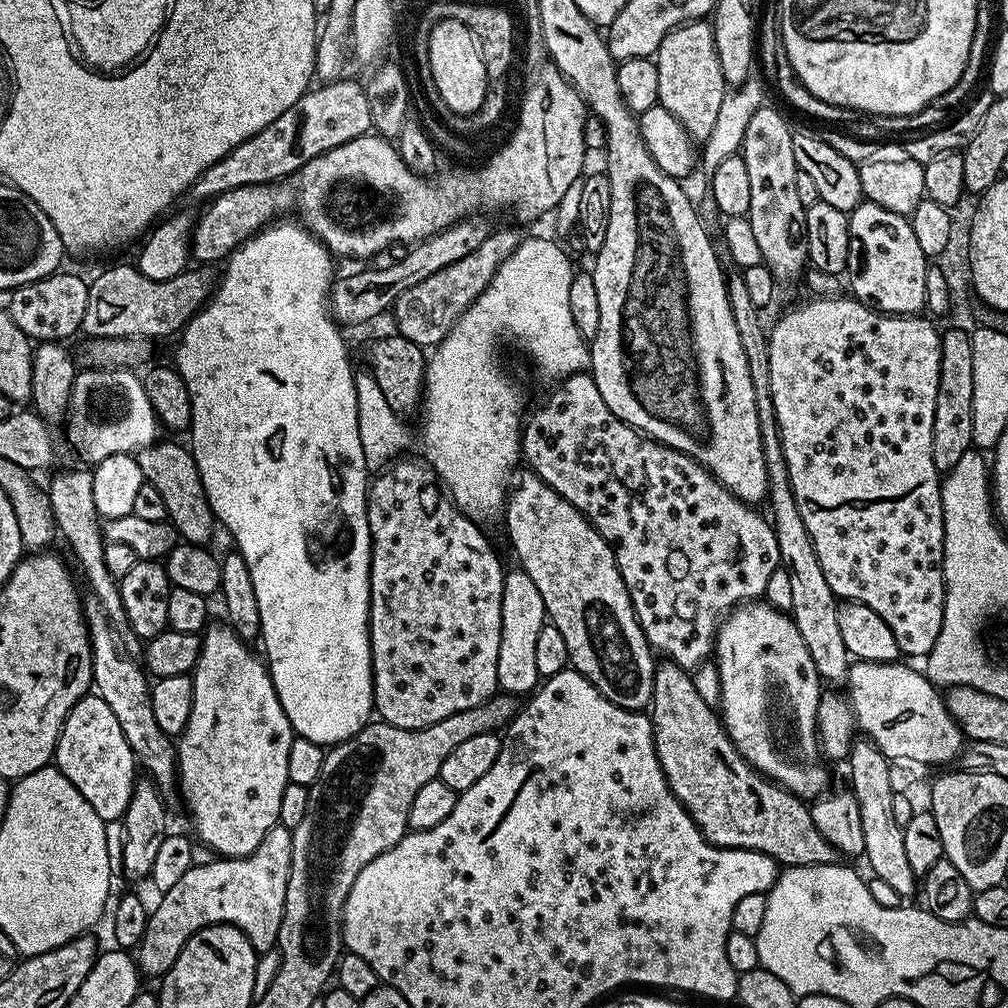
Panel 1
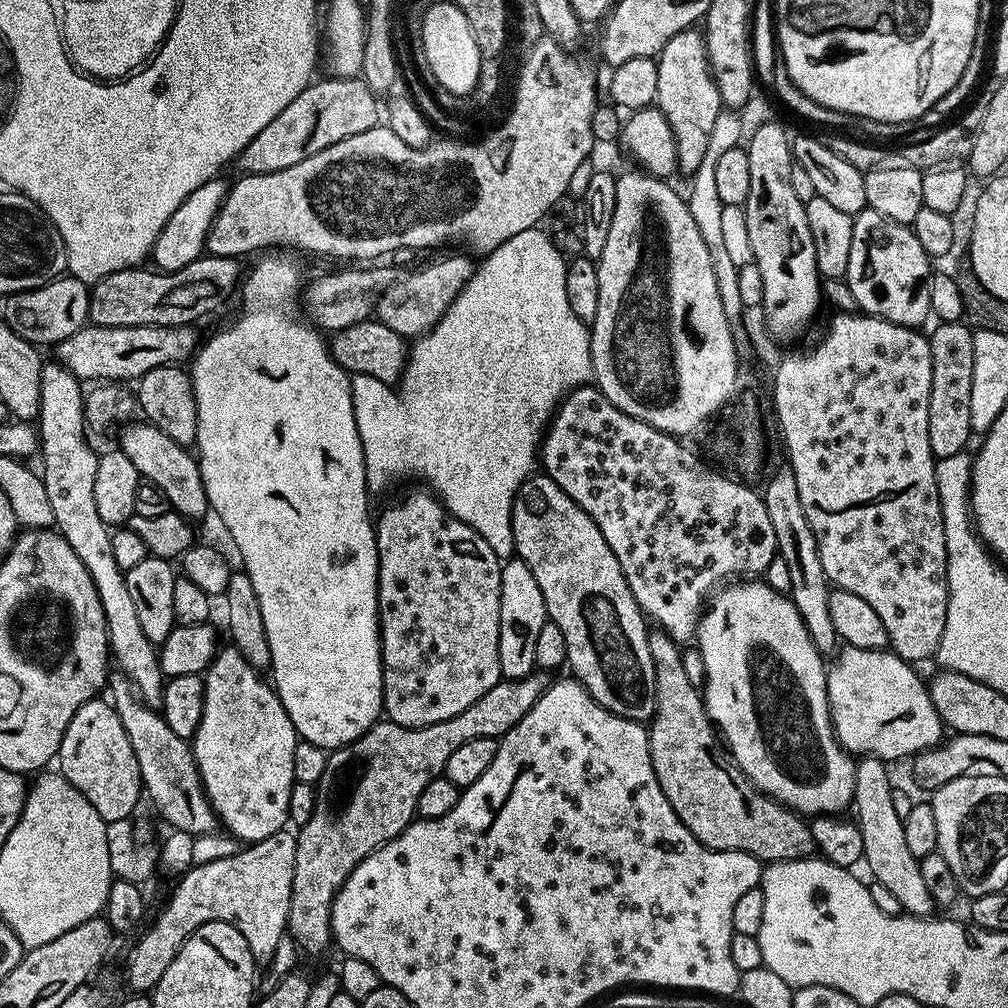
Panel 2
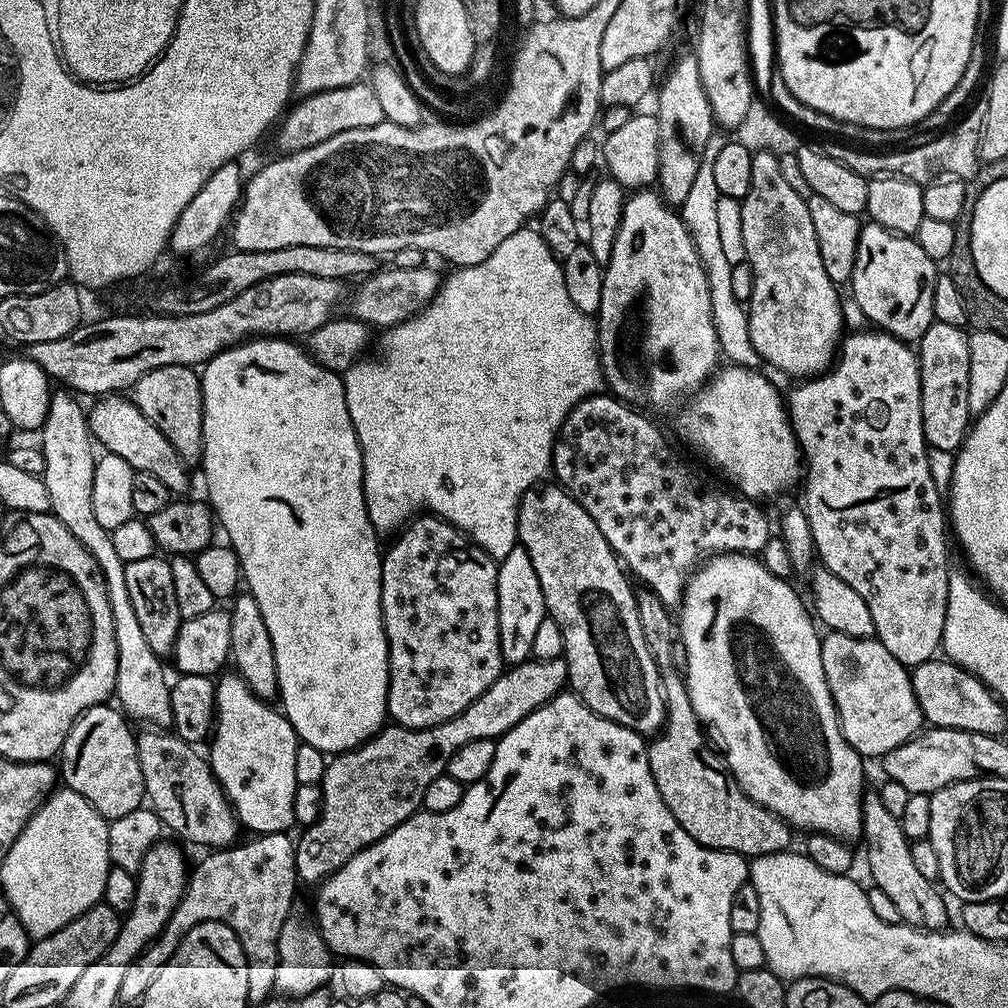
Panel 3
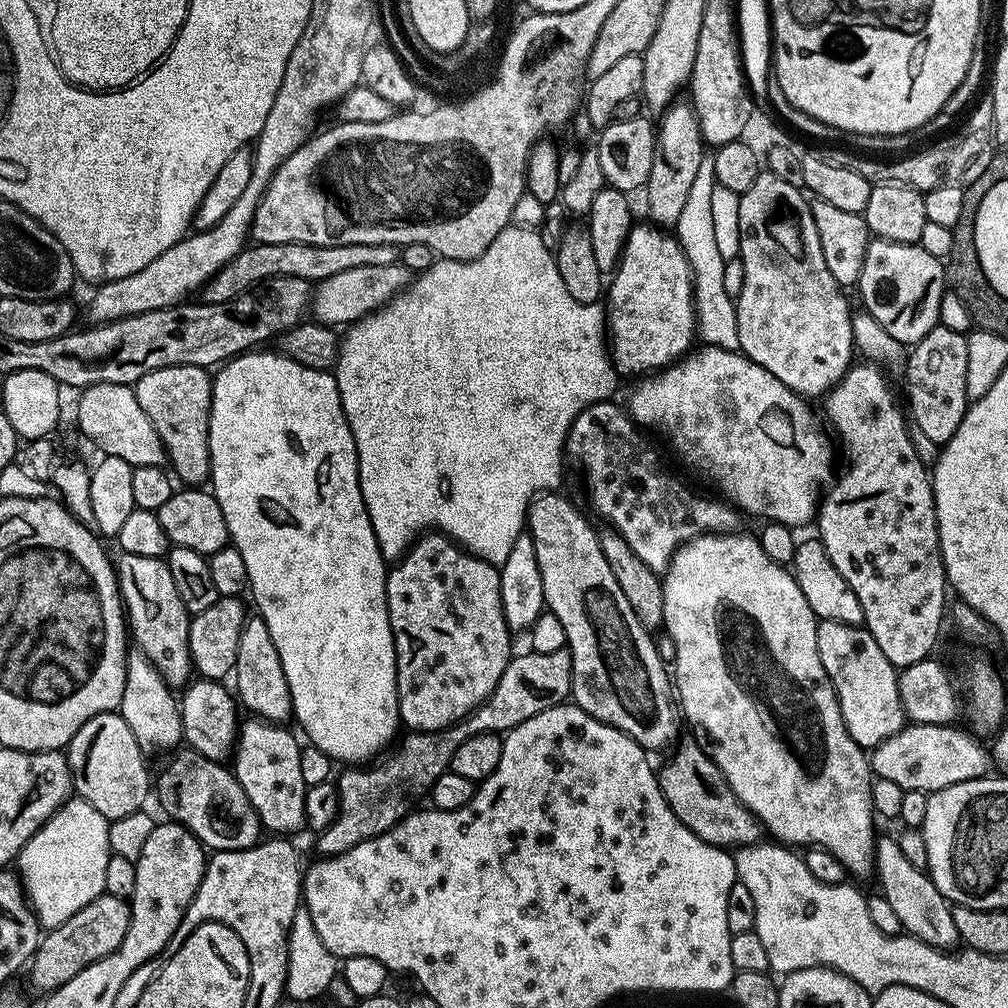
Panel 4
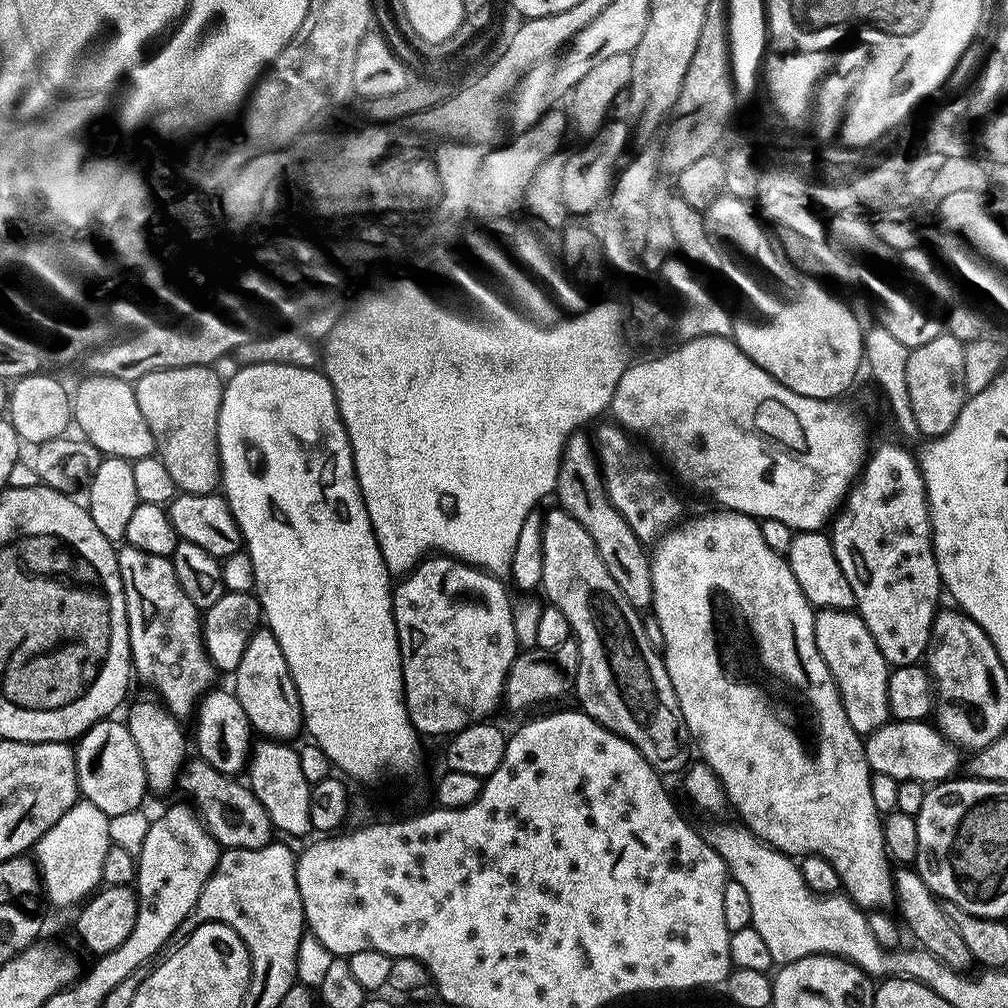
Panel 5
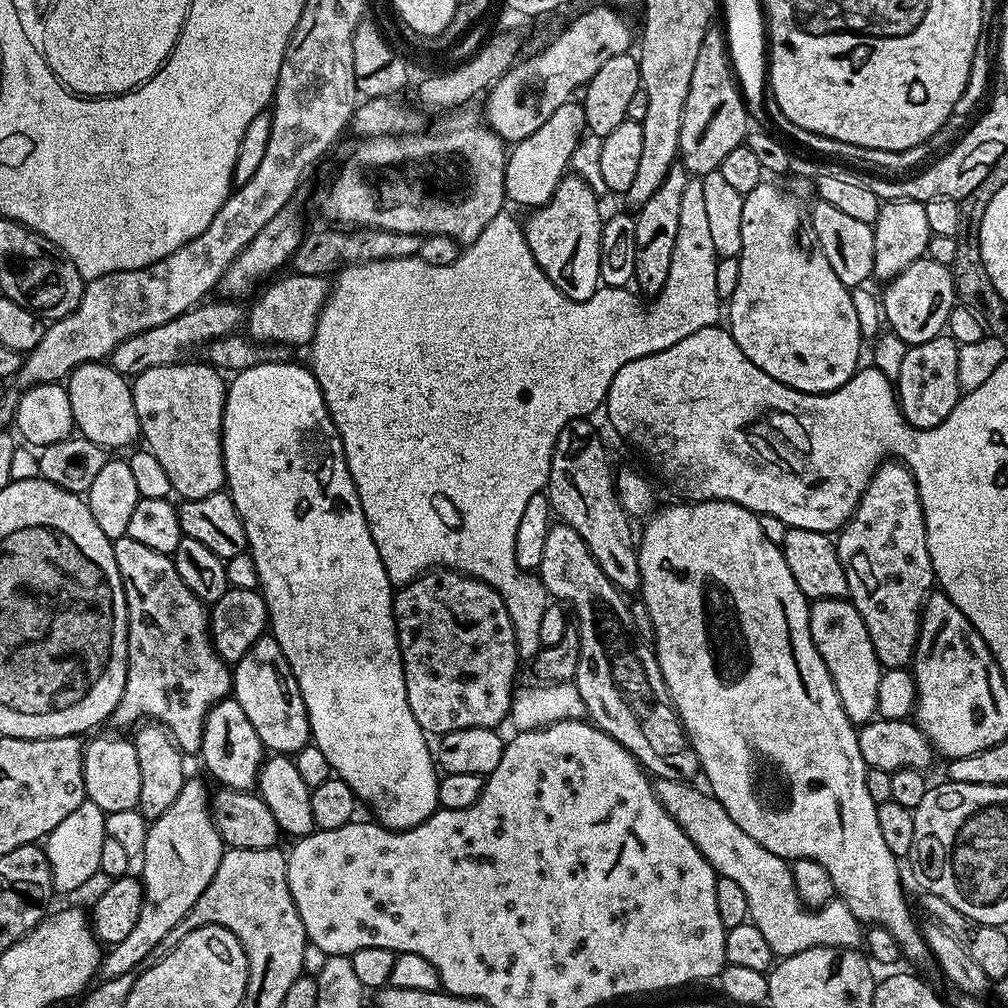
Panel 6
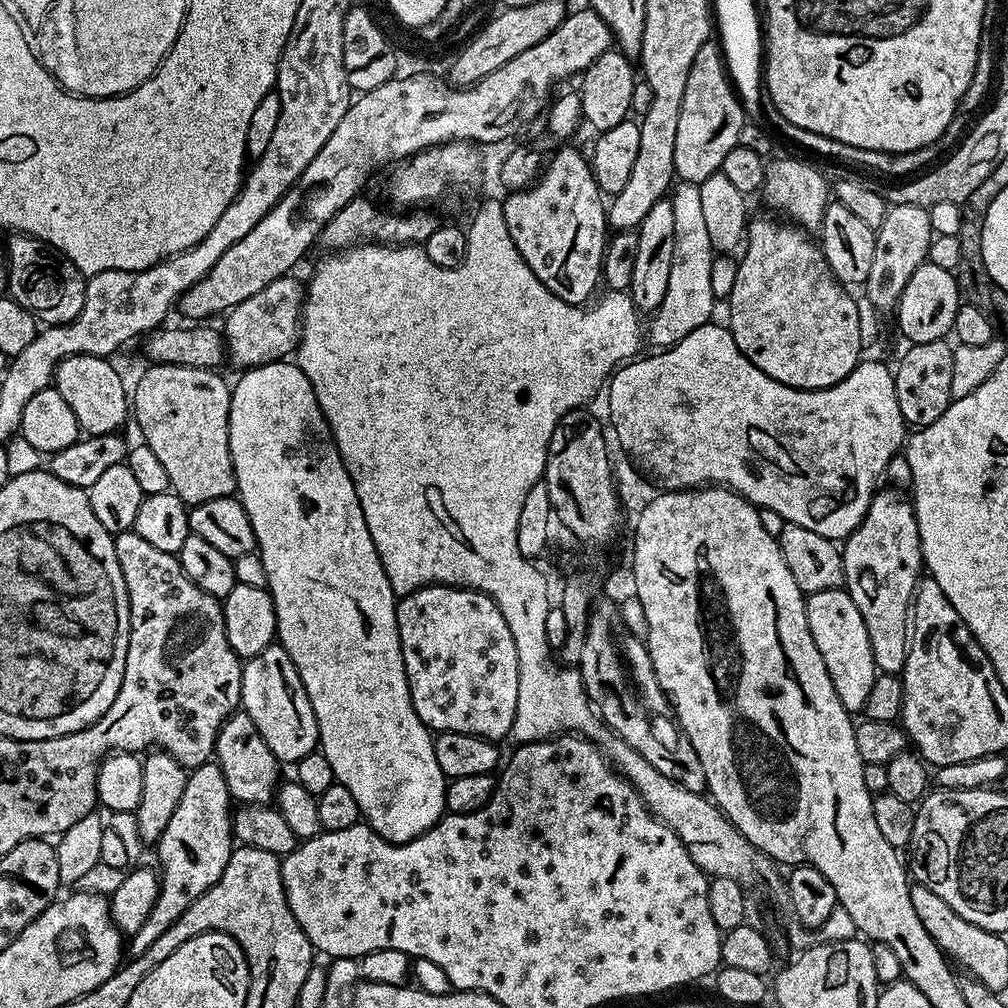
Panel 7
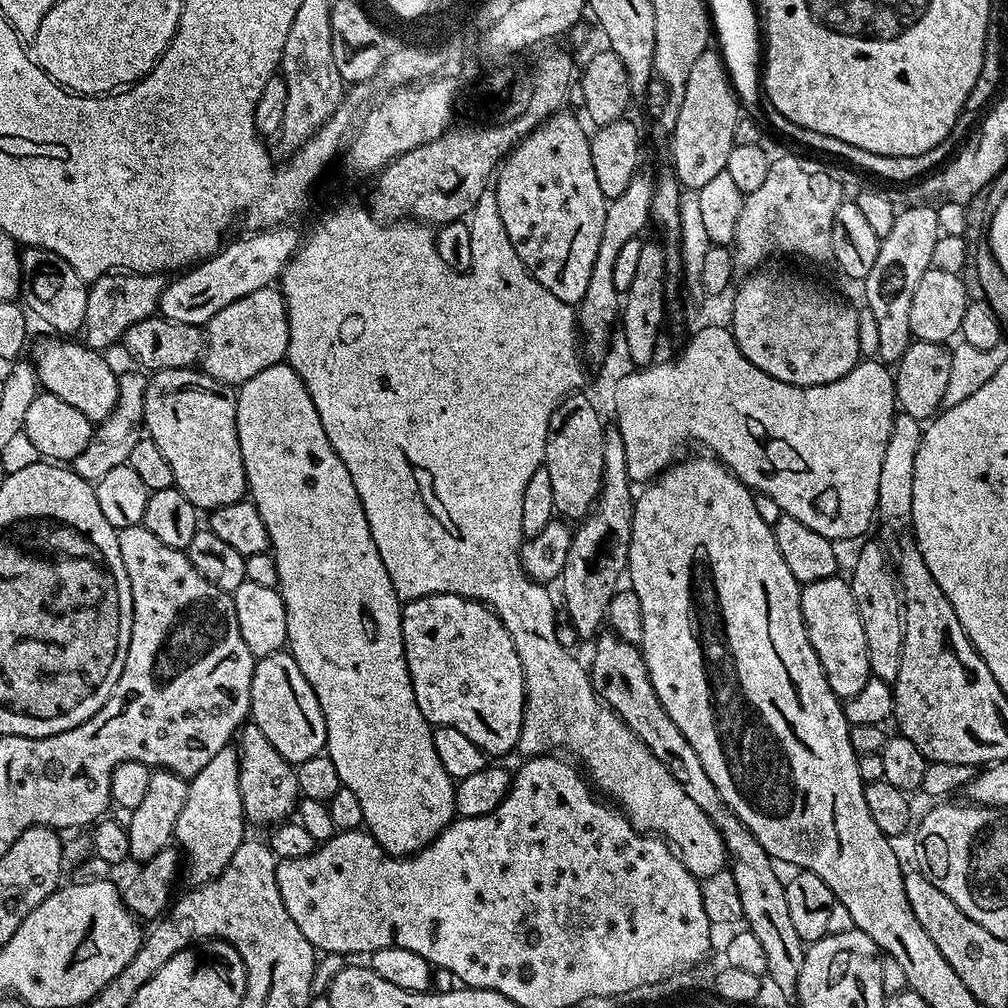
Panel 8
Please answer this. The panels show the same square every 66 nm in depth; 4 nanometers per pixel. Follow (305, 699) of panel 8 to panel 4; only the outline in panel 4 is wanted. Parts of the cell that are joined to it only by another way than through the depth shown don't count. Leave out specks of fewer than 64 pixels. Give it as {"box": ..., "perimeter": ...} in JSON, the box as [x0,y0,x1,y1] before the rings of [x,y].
{"box":[235,614,292,722],"perimeter":[[[258,614],[245,619],[242,638],[238,638],[235,680],[235,695],[243,707],[245,704],[252,711],[249,713],[253,717],[284,722],[284,719],[292,716],[290,686],[286,686],[286,674],[282,674],[282,658],[278,658],[278,650],[274,650],[274,638],[270,638],[270,630],[266,630],[266,622]]]}

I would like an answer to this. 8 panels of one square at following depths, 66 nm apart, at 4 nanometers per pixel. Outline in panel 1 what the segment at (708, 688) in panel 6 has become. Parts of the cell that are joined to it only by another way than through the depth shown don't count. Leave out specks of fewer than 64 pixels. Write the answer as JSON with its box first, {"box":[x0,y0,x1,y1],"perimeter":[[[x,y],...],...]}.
{"box":[714,602,829,800],"perimeter":[[[749,602],[733,608],[716,631],[714,661],[721,678],[718,712],[728,737],[742,758],[746,758],[746,762],[760,775],[767,776],[801,800],[815,800],[829,787],[829,765],[822,755],[816,726],[822,681],[818,670],[814,670],[810,650],[806,650],[806,642],[802,642],[802,634],[798,634],[798,626],[792,621],[791,615],[779,612],[767,602]]]}

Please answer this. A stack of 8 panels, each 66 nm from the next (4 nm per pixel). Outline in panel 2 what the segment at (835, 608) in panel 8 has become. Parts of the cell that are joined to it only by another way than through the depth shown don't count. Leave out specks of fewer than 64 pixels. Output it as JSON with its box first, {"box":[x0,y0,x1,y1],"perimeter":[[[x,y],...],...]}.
{"box":[828,646,946,762],"perimeter":[[[844,646],[835,653],[828,674],[828,712],[832,716],[832,729],[841,748],[857,757],[876,756],[879,760],[893,762],[903,756],[915,757],[941,743],[940,735],[946,732],[946,725],[934,710],[928,694],[927,683],[915,672],[909,661],[903,660],[891,650],[862,650],[858,646]]]}

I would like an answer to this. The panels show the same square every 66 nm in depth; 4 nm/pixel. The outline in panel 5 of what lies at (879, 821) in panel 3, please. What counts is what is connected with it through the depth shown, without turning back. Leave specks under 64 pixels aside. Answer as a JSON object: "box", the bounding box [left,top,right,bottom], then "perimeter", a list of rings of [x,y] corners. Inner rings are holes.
{"box":[893,866,974,971],"perimeter":[[[908,866],[897,867],[893,871],[895,882],[895,905],[897,913],[901,914],[903,925],[912,932],[918,940],[917,944],[923,951],[930,952],[938,957],[948,968],[956,971],[969,971],[973,967],[974,961],[970,950],[966,947],[966,942],[962,939],[962,934],[954,929],[949,918],[946,917],[943,903],[933,895],[929,887],[922,882],[922,878],[915,869]],[[899,910],[899,912],[898,912]]]}

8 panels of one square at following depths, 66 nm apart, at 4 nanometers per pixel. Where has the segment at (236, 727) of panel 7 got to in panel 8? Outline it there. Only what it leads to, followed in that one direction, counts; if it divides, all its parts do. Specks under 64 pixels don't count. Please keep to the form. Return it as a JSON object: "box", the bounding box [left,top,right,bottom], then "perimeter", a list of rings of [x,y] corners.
{"box":[238,723,301,826],"perimeter":[[[245,723],[238,733],[238,751],[240,753],[240,773],[238,786],[242,794],[242,810],[244,819],[249,825],[268,824],[275,826],[287,821],[288,816],[297,811],[298,801],[301,799],[296,769],[288,763],[274,746],[270,746],[270,738],[258,730],[254,723]]]}

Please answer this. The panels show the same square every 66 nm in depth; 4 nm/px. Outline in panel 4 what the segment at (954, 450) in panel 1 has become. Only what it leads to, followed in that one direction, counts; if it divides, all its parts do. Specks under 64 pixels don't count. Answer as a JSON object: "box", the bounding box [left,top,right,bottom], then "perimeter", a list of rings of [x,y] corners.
{"box":[904,326,970,446],"perimeter":[[[937,326],[934,330],[930,330],[930,334],[926,334],[926,338],[922,338],[918,343],[911,345],[906,356],[908,369],[904,372],[904,384],[908,387],[908,404],[906,400],[906,408],[910,413],[911,423],[918,430],[922,430],[922,434],[927,434],[930,442],[934,442],[938,446],[948,444],[950,438],[954,438],[958,426],[962,426],[962,418],[968,413],[970,401],[966,394],[967,341],[968,338],[965,333]]]}

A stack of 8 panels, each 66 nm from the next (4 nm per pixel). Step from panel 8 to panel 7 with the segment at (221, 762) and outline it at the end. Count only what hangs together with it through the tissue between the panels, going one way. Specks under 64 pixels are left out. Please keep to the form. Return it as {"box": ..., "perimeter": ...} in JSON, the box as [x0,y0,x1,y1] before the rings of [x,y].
{"box":[130,762,234,956],"perimeter":[[[209,762],[189,771],[186,790],[182,790],[182,798],[178,798],[178,806],[174,806],[174,814],[170,814],[170,822],[166,822],[162,838],[154,845],[160,859],[160,893],[154,910],[150,910],[146,922],[142,922],[142,930],[130,937],[132,956],[140,956],[148,947],[154,946],[158,934],[174,926],[174,922],[186,914],[188,907],[198,902],[198,898],[202,898],[218,878],[222,878],[222,870],[226,870],[234,847],[233,811],[234,801],[219,764]]]}

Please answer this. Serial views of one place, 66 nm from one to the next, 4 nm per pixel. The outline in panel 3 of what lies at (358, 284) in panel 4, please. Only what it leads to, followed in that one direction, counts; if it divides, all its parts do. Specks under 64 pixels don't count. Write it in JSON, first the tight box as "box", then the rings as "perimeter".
{"box":[351,266,442,330],"perimeter":[[[388,266],[388,269],[377,270],[363,281],[360,293],[352,304],[351,319],[363,320],[369,326],[377,324],[380,330],[393,328],[395,324],[401,324],[409,320],[411,316],[423,313],[431,304],[440,289],[442,276],[439,276],[430,266],[418,269],[398,269]]]}

